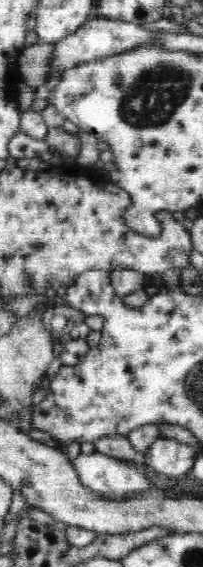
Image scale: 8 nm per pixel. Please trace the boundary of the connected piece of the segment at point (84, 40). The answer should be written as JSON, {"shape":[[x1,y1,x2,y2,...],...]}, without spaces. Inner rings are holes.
{"shape":[[98,17,91,22,88,21,77,34,67,37,64,45,58,45,58,49,55,49,53,69,54,71,65,71,80,64,128,52,140,46,144,41,153,38,155,37,150,36,142,26]]}

